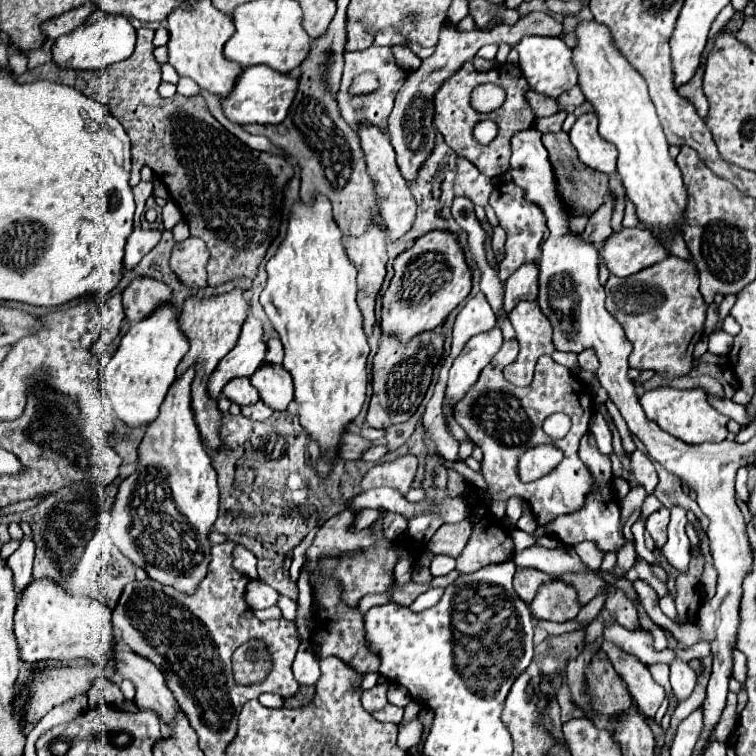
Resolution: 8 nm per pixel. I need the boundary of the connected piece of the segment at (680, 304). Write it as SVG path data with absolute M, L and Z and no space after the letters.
M668 255L664 261L634 273L632 277L610 277L606 289L606 309L622 325L634 345L630 367L654 371L666 379L684 377L692 371L692 351L702 339L706 303L698 291L698 269L680 257Z

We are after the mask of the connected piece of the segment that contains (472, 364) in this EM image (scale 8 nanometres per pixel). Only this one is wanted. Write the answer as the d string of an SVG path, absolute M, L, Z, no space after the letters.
M494 327L488 333L480 333L472 337L464 345L462 353L454 359L450 367L450 377L444 391L446 405L454 407L458 401L464 399L468 389L472 389L472 383L476 383L480 371L488 365L488 361L494 357L494 353L500 349L502 343L504 343L502 331Z

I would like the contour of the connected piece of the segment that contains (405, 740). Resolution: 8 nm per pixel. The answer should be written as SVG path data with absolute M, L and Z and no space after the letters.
M418 719L412 721L400 721L398 723L398 747L410 749L422 741L424 725Z

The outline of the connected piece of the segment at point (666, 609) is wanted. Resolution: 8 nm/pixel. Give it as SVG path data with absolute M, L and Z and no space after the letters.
M666 595L664 599L660 599L660 609L662 609L662 613L664 613L666 617L670 617L676 625L684 625L684 621L678 619L678 613L676 613L676 607L674 607L674 601L672 601L670 595Z

